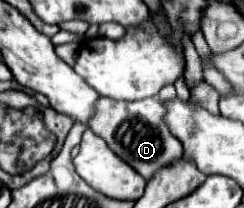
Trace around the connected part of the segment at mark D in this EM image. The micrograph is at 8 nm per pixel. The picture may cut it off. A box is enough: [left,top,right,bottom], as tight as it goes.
[90,98,182,180]

